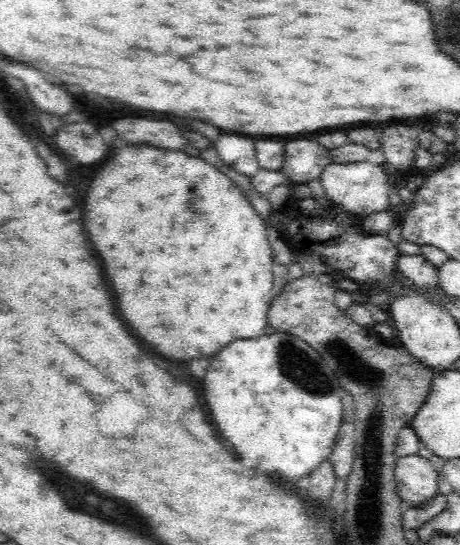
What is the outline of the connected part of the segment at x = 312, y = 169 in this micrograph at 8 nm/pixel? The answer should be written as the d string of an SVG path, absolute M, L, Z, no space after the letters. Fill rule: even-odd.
M314 137L284 141L285 152L281 172L290 186L309 183L320 177L323 169L330 164L332 149L326 149Z

